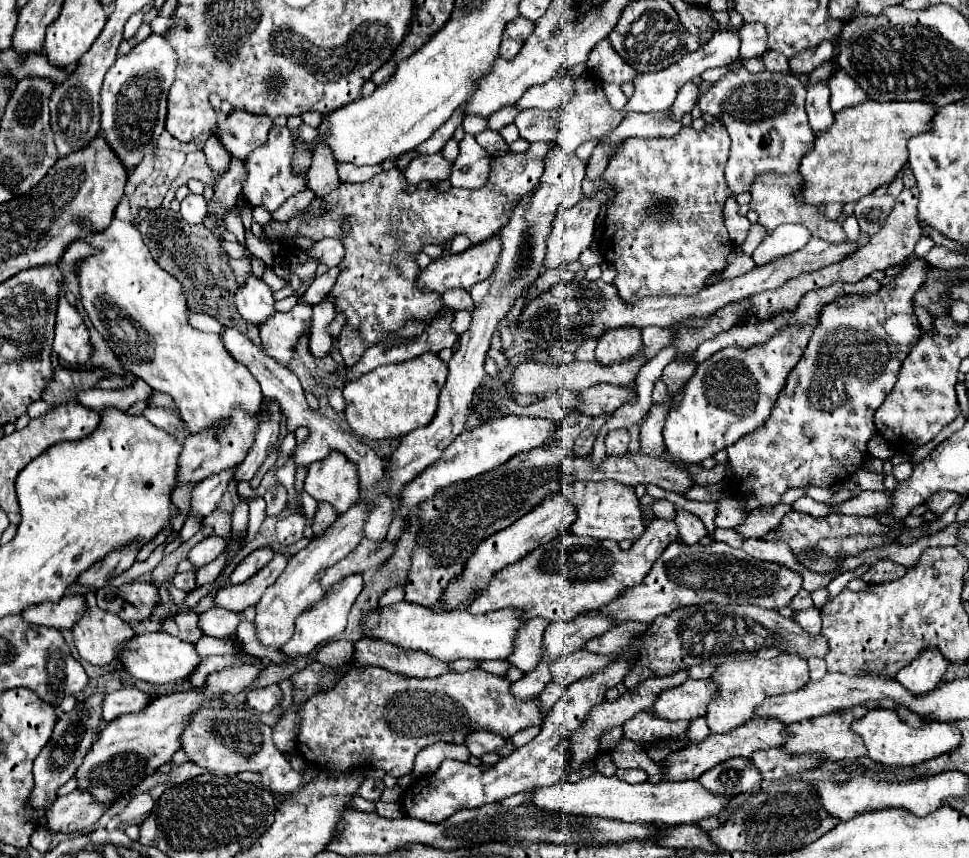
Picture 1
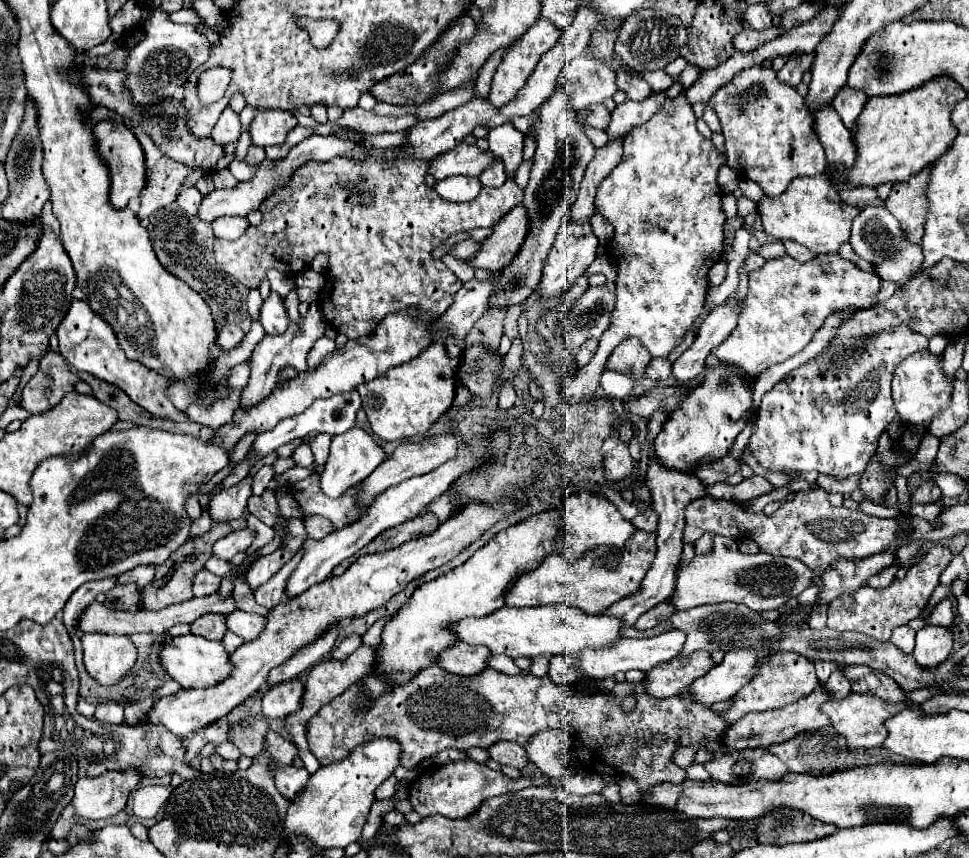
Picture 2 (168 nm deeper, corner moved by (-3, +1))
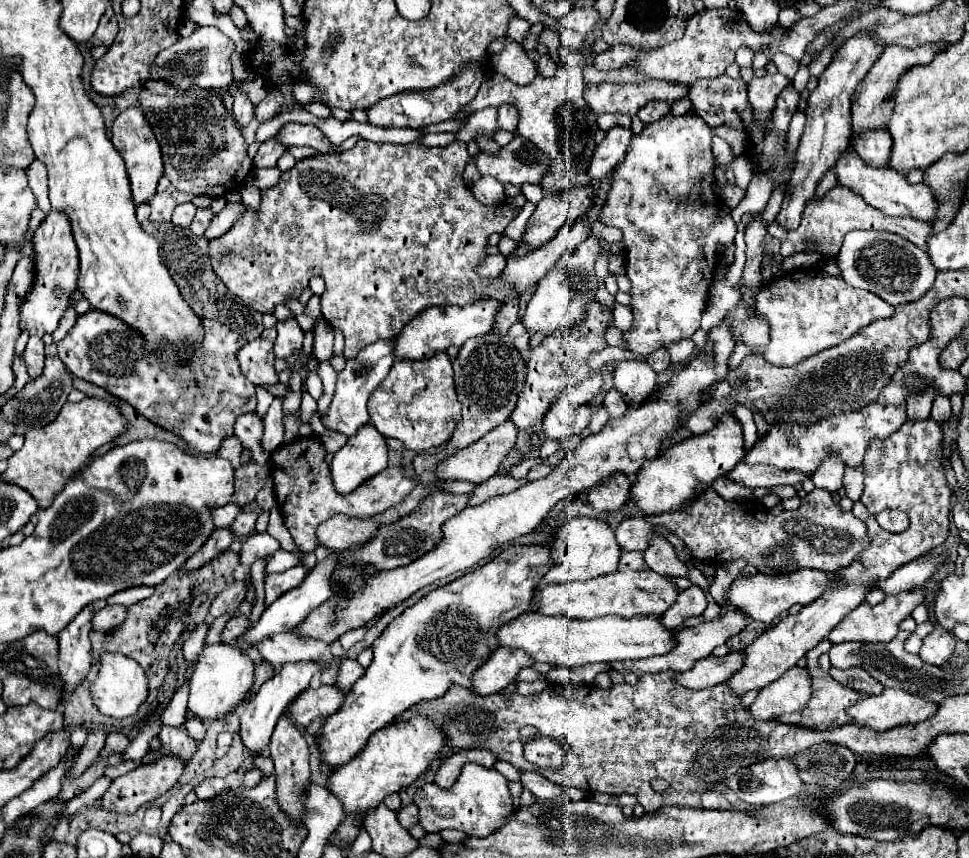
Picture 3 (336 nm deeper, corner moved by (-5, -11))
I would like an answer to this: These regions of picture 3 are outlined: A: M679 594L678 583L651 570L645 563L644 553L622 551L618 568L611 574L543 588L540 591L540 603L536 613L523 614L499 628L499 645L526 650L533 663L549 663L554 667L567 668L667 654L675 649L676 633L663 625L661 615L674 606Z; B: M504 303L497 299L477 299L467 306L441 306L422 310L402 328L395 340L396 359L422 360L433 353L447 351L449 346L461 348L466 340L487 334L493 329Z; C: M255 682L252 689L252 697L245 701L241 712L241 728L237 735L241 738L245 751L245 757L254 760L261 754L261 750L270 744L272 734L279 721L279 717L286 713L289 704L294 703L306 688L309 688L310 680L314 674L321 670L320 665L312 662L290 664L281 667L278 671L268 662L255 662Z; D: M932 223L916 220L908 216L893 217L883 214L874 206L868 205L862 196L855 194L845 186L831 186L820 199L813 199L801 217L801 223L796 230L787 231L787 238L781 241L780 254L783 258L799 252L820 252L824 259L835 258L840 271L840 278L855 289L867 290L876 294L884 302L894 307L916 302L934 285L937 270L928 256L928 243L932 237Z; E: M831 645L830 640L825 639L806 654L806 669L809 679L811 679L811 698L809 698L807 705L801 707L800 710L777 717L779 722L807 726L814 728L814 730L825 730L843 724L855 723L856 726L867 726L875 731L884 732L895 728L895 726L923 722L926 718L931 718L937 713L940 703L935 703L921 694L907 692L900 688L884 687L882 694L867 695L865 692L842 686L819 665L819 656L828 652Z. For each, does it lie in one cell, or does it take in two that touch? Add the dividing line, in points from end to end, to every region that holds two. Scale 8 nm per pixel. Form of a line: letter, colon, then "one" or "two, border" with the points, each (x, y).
A: two, border (537, 612), (584, 619), (609, 613), (623, 617), (638, 613), (660, 615)
B: one
C: two, border (276, 671), (264, 682), (253, 695)
D: two, border (927, 253), (897, 233), (883, 230), (852, 229), (844, 237), (835, 258)
E: two, border (868, 696), (856, 701), (847, 710), (852, 722)

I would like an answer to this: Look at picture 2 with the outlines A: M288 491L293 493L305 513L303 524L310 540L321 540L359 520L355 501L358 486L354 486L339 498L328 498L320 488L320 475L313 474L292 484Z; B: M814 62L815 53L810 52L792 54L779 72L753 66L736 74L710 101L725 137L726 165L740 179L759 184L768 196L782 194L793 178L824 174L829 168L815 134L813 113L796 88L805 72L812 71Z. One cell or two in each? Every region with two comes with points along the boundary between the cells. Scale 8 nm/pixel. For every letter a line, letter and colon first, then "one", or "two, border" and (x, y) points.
A: two, border (306, 516), (318, 514), (325, 517), (333, 531)
B: two, border (777, 72), (776, 75), (782, 81), (795, 87)

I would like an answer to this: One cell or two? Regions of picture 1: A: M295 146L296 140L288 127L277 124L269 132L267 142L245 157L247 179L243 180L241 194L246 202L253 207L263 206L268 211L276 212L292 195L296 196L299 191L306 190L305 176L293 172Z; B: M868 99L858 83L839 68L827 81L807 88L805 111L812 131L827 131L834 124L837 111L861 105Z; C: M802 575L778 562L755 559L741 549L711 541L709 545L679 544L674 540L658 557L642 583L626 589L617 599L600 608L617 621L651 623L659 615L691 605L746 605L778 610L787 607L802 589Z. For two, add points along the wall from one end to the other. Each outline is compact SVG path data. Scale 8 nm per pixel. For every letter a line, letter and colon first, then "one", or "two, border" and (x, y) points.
A: one
B: two, border (827, 81), (826, 86), (830, 93), (828, 103), (834, 113)
C: one

